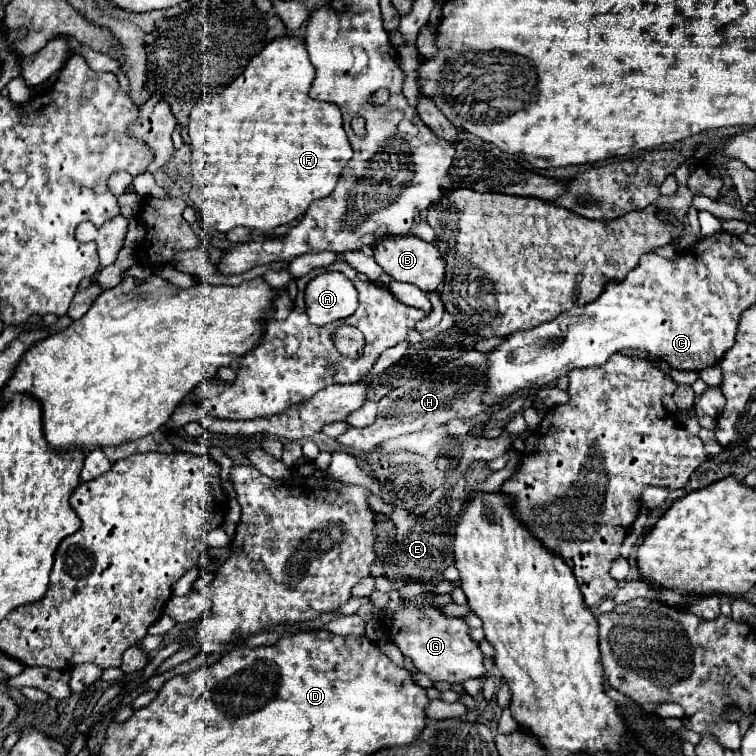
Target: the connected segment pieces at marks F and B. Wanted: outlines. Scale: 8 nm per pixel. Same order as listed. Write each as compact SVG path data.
M277 37L275 41L271 41L269 45L265 45L265 49L261 49L251 61L249 65L243 69L243 73L231 81L229 85L225 85L219 93L207 93L203 95L197 103L195 103L195 109L191 111L191 117L189 117L189 137L191 137L191 145L193 145L193 159L191 159L191 173L193 173L193 189L191 189L191 199L195 203L195 207L199 209L199 215L201 215L201 221L217 231L229 231L233 227L249 227L249 229L259 229L259 231L271 231L273 227L279 227L279 225L285 225L293 219L299 219L303 217L305 209L309 207L311 201L315 199L321 199L321 197L327 197L335 185L337 185L337 179L341 175L341 169L345 167L345 163L353 157L353 149L349 145L349 139L345 135L345 129L343 129L343 115L339 111L339 107L335 103L329 103L329 101L317 101L317 99L311 99L309 97L309 89L311 89L311 83L315 79L315 69L307 57L307 47L305 47L305 39L303 37Z
M415 235L379 239L377 245L373 247L373 257L383 267L383 271L389 273L391 279L413 283L423 291L435 291L445 277L445 259L437 251L437 247Z

